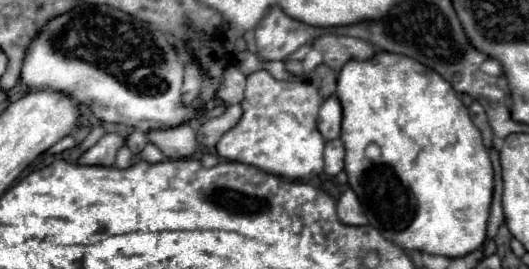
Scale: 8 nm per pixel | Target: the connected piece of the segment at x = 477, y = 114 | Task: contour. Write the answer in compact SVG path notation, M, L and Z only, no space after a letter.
M474 101L470 107L470 117L472 117L472 121L474 121L474 125L480 129L480 133L482 133L482 139L484 139L484 147L486 149L490 149L492 147L492 129L490 129L490 125L488 125L488 119L486 119L486 113L484 113L484 107L478 103L478 101Z

